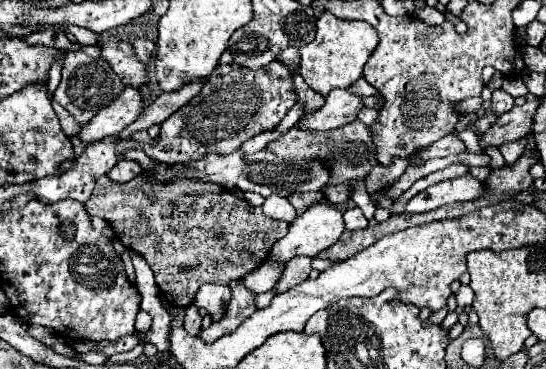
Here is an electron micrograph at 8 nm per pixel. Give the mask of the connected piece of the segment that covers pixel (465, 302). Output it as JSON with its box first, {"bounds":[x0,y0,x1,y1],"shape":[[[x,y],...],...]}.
{"bounds":[457,285,473,308],"shape":[[[461,285],[459,292],[457,292],[457,306],[465,308],[465,306],[471,306],[473,302],[473,290],[469,285]]]}

